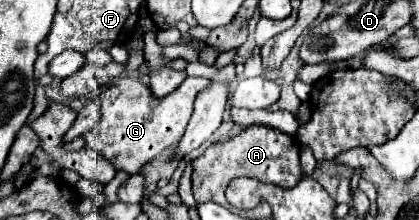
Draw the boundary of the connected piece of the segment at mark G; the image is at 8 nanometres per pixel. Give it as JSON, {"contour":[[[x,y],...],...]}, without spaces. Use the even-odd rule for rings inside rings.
{"contour":[[[120,78],[114,86],[100,94],[102,116],[98,124],[84,134],[86,148],[108,158],[118,170],[128,174],[140,172],[158,154],[182,140],[190,122],[194,98],[198,90],[204,90],[208,84],[210,80],[206,78],[186,78],[174,92],[158,98],[138,78]],[[152,102],[156,102],[156,106],[152,106]]]}

